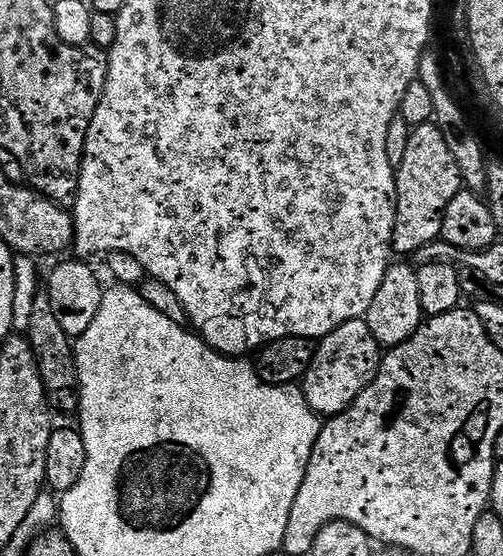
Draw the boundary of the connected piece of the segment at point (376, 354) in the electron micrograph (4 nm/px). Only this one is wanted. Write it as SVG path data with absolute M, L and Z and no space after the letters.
M366 318L346 321L345 325L335 329L331 335L318 340L313 361L301 380L303 396L320 417L345 413L374 381L380 362L381 348L373 337Z

